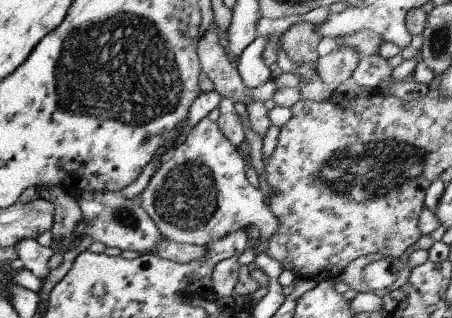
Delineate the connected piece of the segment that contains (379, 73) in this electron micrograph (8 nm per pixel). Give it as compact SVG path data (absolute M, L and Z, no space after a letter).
M365 55L361 56L357 66L351 72L351 78L356 87L367 86L377 91L382 83L391 78L391 67L387 64L387 59L381 56Z

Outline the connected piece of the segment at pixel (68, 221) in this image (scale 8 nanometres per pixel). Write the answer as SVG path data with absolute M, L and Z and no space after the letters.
M47 186L47 188L38 189L38 192L42 199L49 201L54 207L49 229L55 246L51 247L53 254L47 261L49 270L53 270L61 264L63 250L75 242L76 237L73 234L73 228L77 226L77 222L82 220L81 211L77 206L76 199L72 197L71 193L67 193L64 187Z

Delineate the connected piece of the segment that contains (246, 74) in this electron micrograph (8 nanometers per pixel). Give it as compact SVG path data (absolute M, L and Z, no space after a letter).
M258 36L239 54L235 70L239 73L245 88L268 87L269 68L263 64L262 59L265 43L265 37Z

